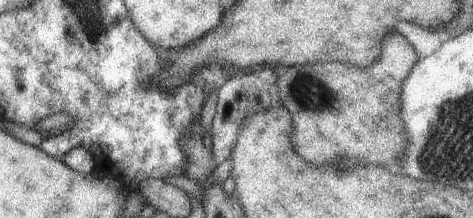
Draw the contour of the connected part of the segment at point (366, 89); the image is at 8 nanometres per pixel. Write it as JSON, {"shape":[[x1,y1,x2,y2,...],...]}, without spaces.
{"shape":[[396,32,386,34,380,42,380,54,370,68,352,68,348,64,308,64,308,66,290,66,284,74,277,77,276,86,281,105,292,118,292,136,290,142,294,152,314,166,336,165,338,159,350,159,355,165,367,163,396,170,400,164,400,154,406,148,404,124,400,118,400,84,416,64,418,55,414,48]]}

